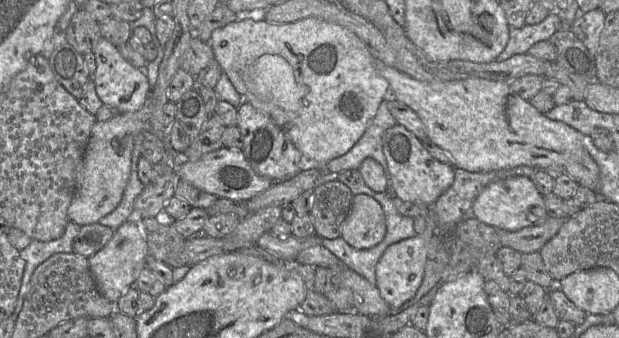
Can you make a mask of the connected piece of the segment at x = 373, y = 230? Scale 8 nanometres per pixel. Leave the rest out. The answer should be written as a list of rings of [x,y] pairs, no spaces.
[[[366,194],[354,195],[340,237],[352,247],[364,250],[379,244],[385,234],[385,214],[380,203]]]

